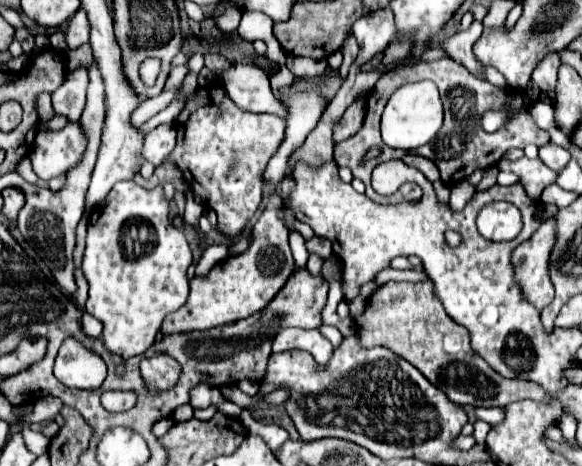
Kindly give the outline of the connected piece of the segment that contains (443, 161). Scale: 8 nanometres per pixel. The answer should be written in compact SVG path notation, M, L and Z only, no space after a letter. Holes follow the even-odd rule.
M452 59L420 63L420 65L414 65L414 67L396 67L394 71L388 71L384 77L380 77L378 83L374 85L374 89L368 93L368 97L366 97L366 117L364 117L362 129L354 137L350 137L350 139L346 139L346 141L342 141L342 143L338 143L334 147L336 163L340 167L348 167L354 173L356 179L364 181L366 195L372 201L376 201L376 203L404 203L404 201L412 203L412 201L420 201L420 197L422 197L422 189L416 183L404 183L392 197L382 197L382 195L374 193L374 189L370 185L370 173L372 173L372 169L378 163L390 161L391 159L401 159L405 154L400 153L398 149L390 149L380 139L380 115L382 115L390 95L398 87L402 87L406 83L422 81L422 79L434 81L438 85L438 89L440 89L440 95L442 95L442 101L444 101L444 125L442 125L442 129L438 131L438 135L430 143L426 143L426 145L422 145L418 149L418 153L422 157L428 157L428 159L436 161L436 167L440 169L440 179L446 181L446 185L456 185L458 181L462 181L468 175L472 175L474 169L486 169L486 167L496 165L504 157L504 153L508 149L512 149L512 147L524 149L530 143L542 147L542 145L546 145L550 141L550 133L540 129L534 123L528 107L524 107L520 111L514 111L514 123L504 123L504 127L500 127L498 131L486 133L482 129L484 113L486 111L500 111L500 109L504 109L510 103L510 99L512 99L512 91L500 89L500 87L496 87L496 85L492 85L488 81L482 81L482 79L474 77L472 73L468 73L468 69L464 65L460 65L460 63L456 63ZM452 135L462 139L462 149L448 149L448 143L450 143ZM370 147L378 147L380 155L376 159L370 159L370 161L362 163L362 157L366 155L366 151Z

